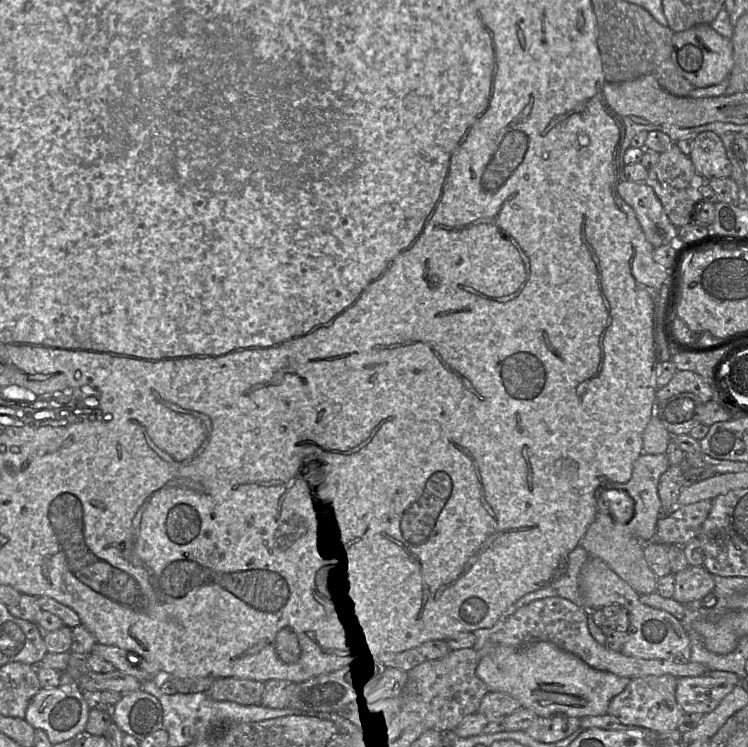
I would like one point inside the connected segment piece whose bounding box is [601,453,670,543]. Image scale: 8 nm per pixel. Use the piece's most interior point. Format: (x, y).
(643, 486)

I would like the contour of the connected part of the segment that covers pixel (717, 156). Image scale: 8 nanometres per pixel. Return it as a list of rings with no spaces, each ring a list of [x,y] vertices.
[[[715,132],[699,133],[694,139],[689,157],[696,172],[705,180],[731,176],[732,164],[723,141]]]

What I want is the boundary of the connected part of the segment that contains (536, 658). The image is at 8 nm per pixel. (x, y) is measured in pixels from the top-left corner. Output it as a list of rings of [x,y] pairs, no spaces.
[[[540,641],[523,647],[497,646],[481,657],[477,667],[477,676],[487,685],[489,692],[504,692],[520,701],[523,708],[528,708],[540,717],[566,714],[577,718],[602,716],[608,713],[611,700],[625,690],[631,679],[620,677],[610,672],[599,671],[590,667],[580,657]]]

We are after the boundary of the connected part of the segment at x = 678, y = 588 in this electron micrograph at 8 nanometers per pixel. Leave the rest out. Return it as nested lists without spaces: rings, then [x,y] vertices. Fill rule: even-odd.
[[[688,566],[674,574],[675,591],[673,599],[682,604],[702,600],[715,586],[714,575],[704,566]]]

